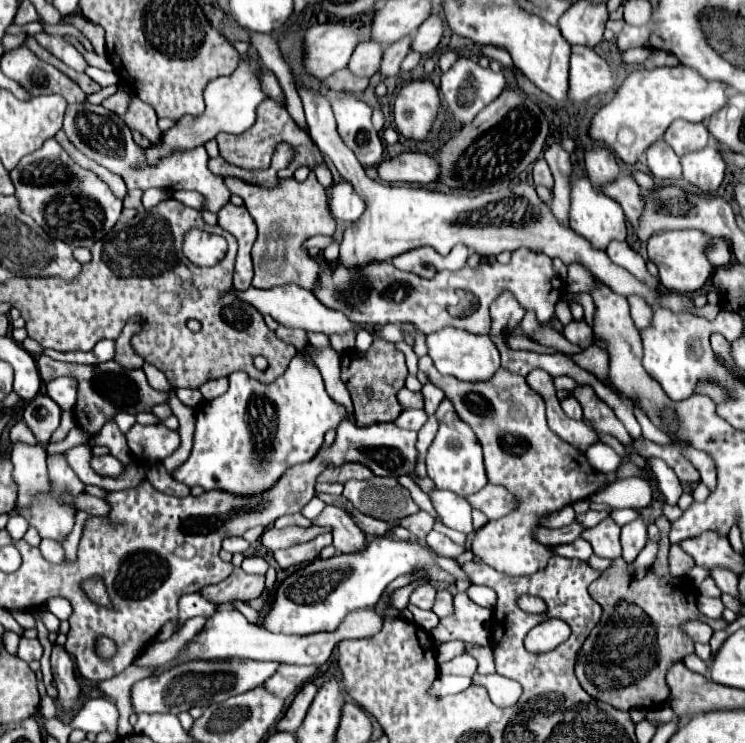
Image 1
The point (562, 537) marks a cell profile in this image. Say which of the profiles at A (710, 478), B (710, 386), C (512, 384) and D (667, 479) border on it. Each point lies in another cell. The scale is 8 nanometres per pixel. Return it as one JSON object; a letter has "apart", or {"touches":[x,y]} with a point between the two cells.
{"A":"apart","B":"apart","C":{"touches":[538,540]},"D":"apart"}

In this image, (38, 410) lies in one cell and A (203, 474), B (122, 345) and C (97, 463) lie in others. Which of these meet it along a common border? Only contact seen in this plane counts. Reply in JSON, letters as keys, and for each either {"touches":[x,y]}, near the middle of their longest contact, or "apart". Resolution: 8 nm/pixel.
{"A":"apart","B":"apart","C":"apart"}

